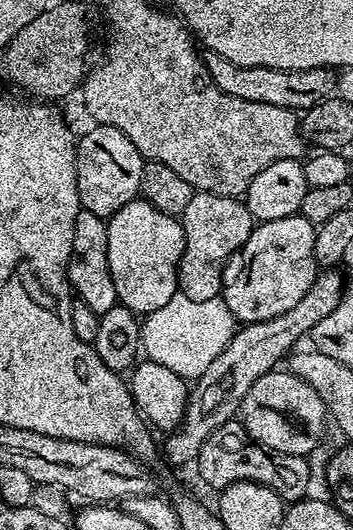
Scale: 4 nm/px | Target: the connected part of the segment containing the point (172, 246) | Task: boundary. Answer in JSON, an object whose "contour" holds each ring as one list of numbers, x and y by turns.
{"contour":[[135,200,124,204,120,212,111,214,108,228,108,268,116,288,116,296,121,305,127,306,133,314,145,316,164,308,172,296,179,293,178,265,184,252,184,232,182,223,173,214,166,214,160,208,145,200]]}

